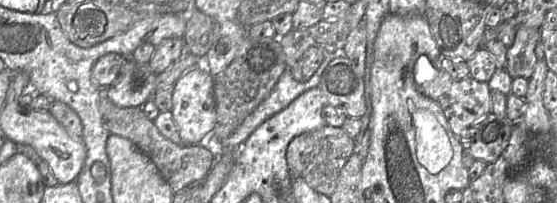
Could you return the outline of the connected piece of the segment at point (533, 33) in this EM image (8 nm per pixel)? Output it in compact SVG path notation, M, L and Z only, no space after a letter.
M518 29L516 38L511 47L507 49L507 63L505 70L512 79L523 77L530 79L538 61L535 48L540 41L540 29Z

